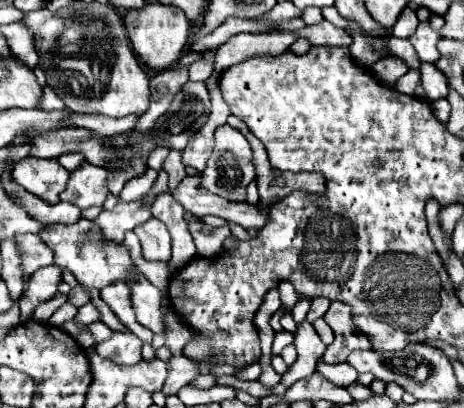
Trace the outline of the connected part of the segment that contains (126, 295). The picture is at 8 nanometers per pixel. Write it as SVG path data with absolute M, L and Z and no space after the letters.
M118 280L116 284L102 288L100 298L110 306L110 310L114 312L124 326L128 326L133 334L140 336L144 343L152 343L153 332L146 330L146 327L141 326L136 320L135 312L132 304L130 304L130 288L126 282Z

